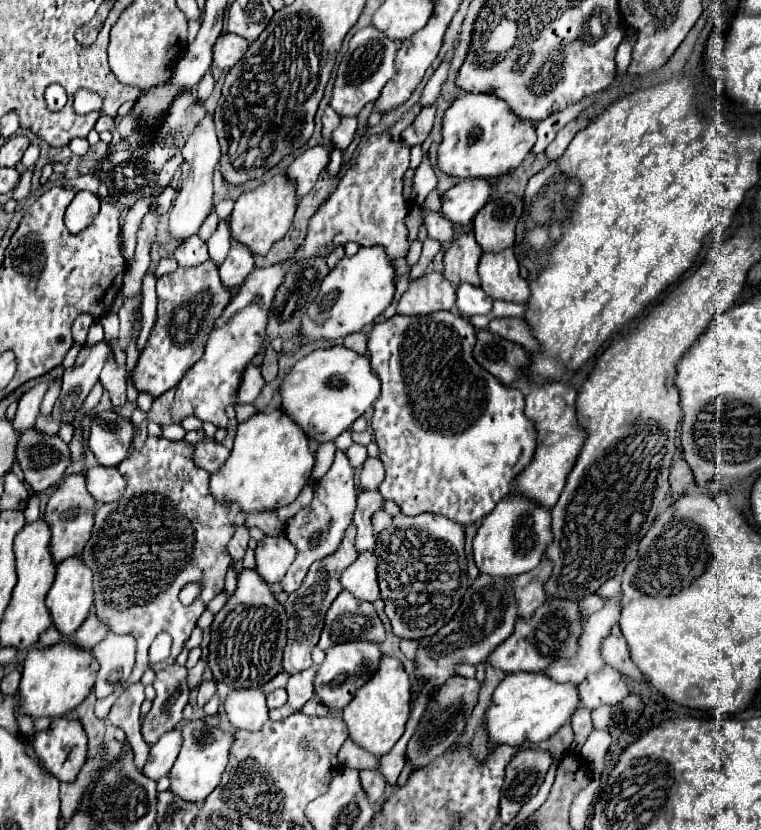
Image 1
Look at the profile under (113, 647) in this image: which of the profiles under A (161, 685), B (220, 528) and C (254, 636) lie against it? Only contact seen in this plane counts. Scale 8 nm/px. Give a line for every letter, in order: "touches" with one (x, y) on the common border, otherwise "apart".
A: apart
B: touches (136, 649)
C: apart

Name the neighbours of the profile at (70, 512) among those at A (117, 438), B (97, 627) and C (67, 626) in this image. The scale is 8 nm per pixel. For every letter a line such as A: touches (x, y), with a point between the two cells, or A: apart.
A: apart
B: apart
C: touches (69, 557)

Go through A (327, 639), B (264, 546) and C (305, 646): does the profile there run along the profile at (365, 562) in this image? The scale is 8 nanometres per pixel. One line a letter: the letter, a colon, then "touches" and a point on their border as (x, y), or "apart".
A: touches (356, 596)
B: apart
C: touches (345, 569)

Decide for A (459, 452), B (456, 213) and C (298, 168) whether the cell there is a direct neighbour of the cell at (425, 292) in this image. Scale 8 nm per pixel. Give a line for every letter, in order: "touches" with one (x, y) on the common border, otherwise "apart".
A: touches (424, 314)
B: apart
C: apart

